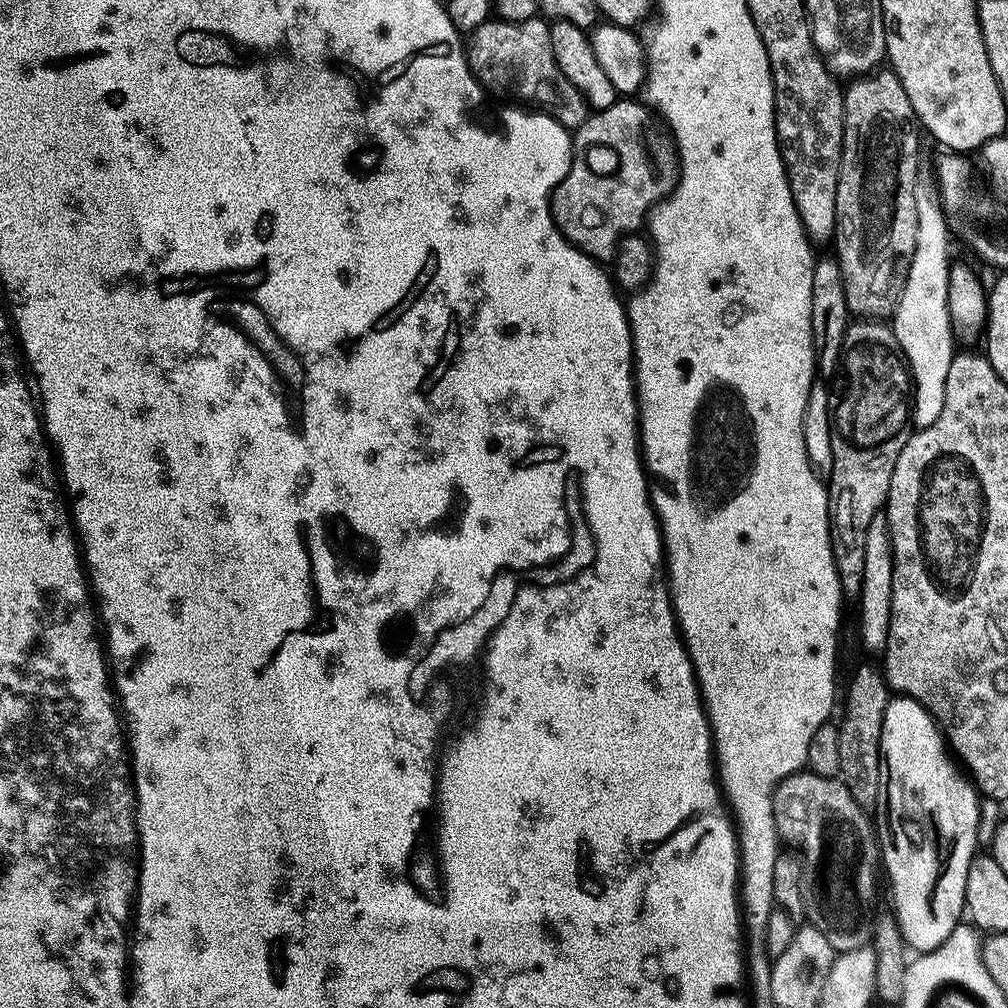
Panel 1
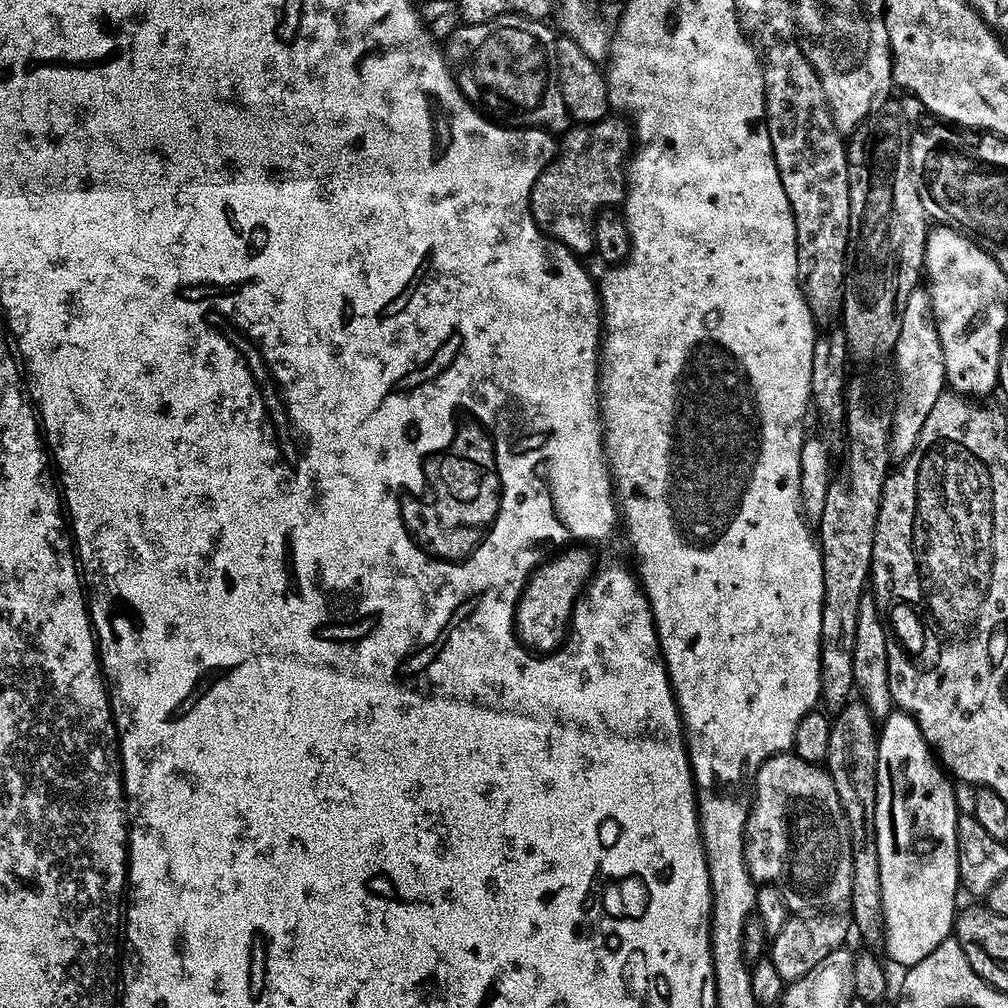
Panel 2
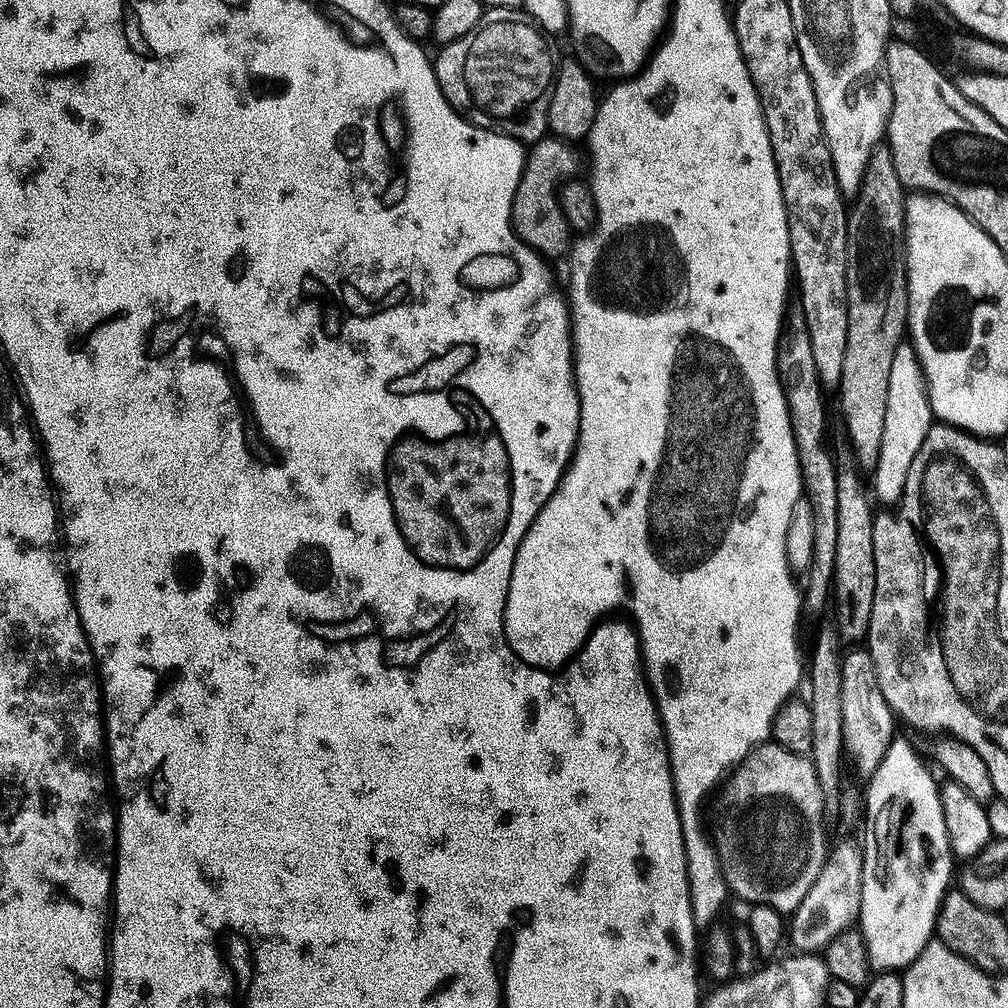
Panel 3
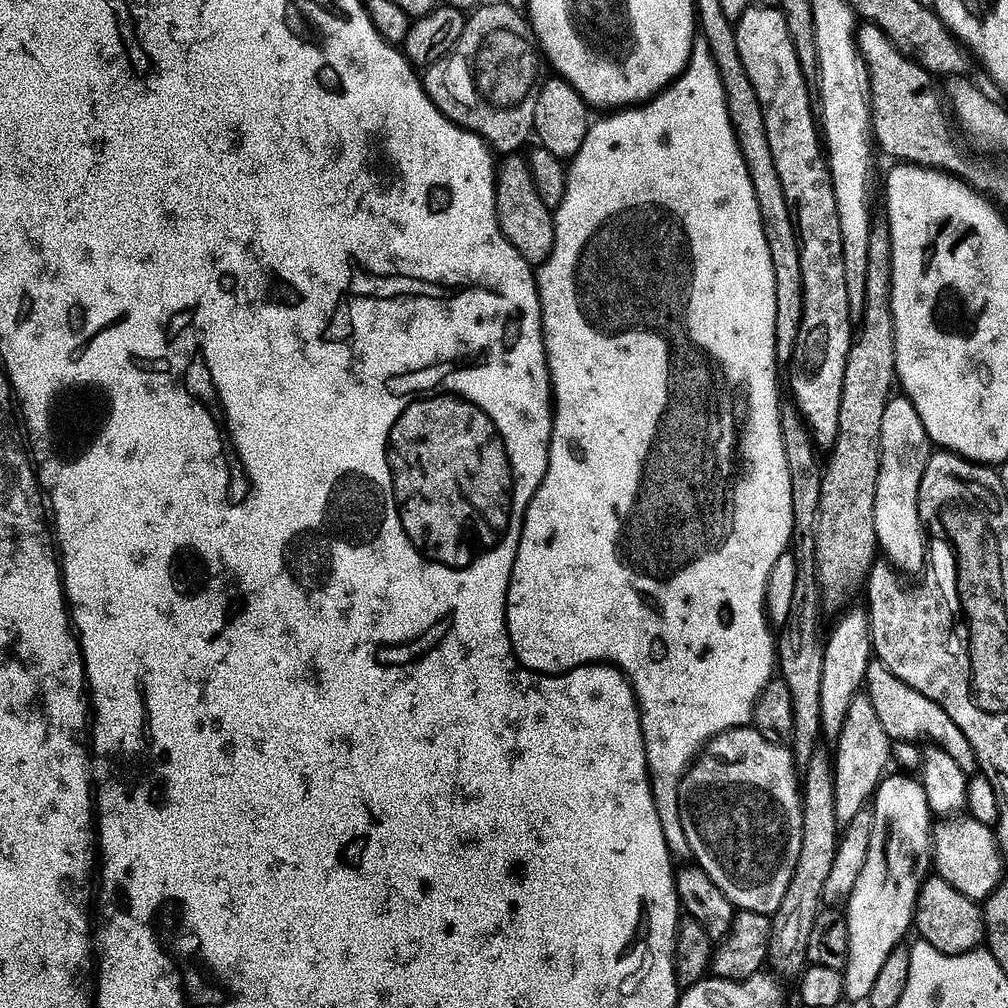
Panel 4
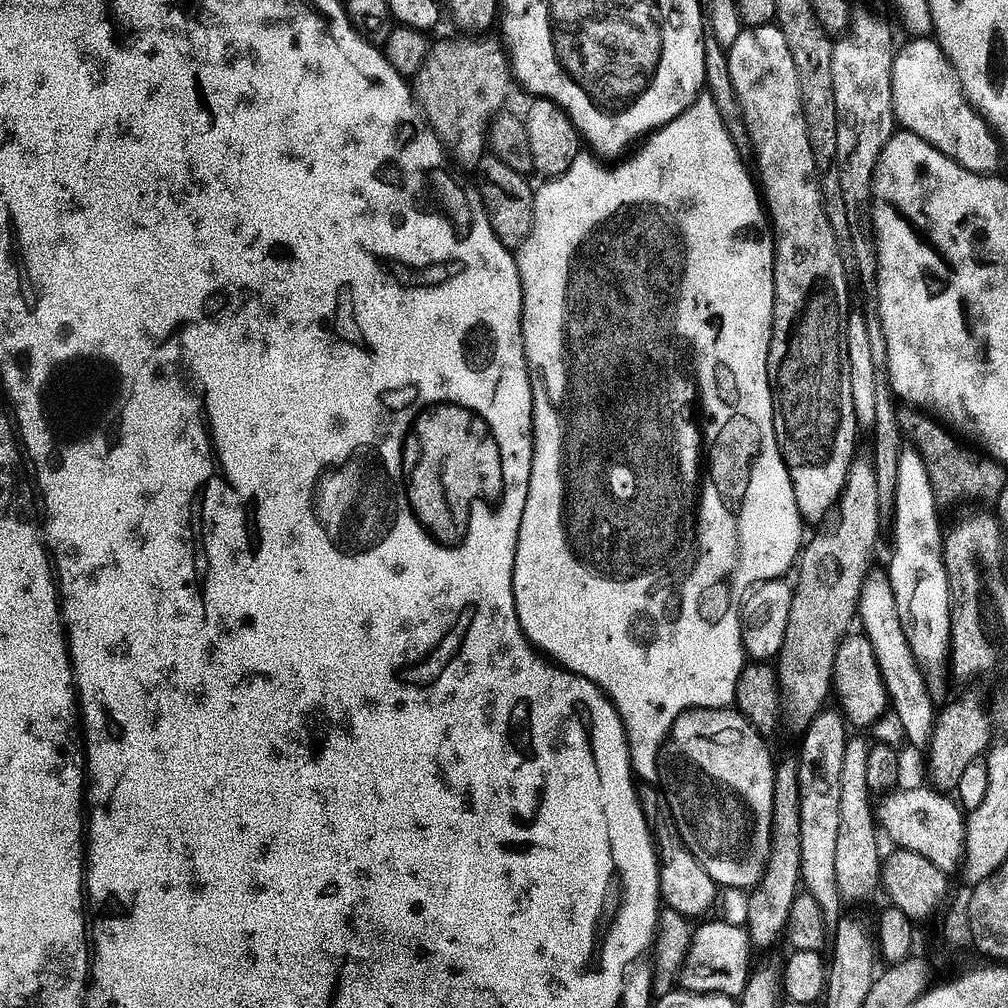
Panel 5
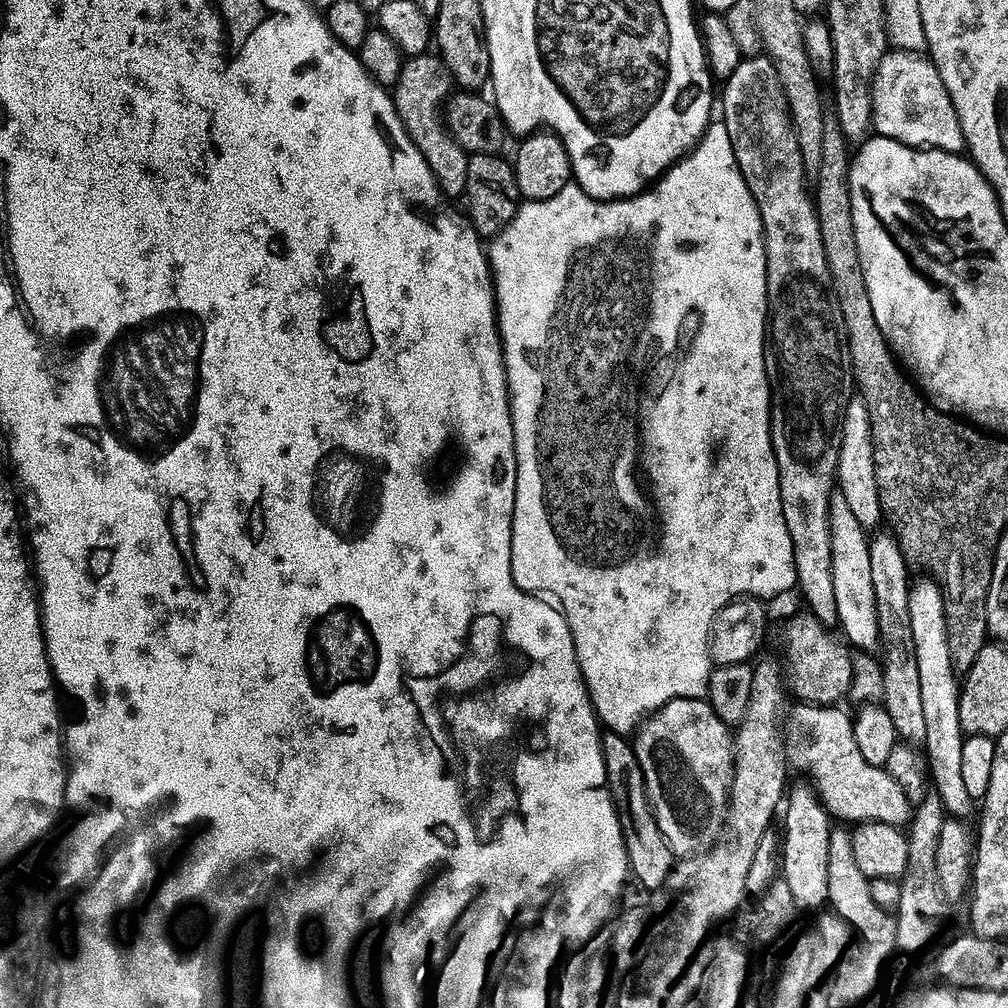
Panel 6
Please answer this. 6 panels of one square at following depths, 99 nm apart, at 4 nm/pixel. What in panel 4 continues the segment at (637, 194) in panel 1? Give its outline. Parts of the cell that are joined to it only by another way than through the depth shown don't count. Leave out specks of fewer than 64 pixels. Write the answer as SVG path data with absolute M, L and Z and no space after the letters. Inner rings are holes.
M508 154L499 161L496 174L496 213L504 237L533 266L545 264L554 250L556 221L554 212L539 197L529 161L523 155Z

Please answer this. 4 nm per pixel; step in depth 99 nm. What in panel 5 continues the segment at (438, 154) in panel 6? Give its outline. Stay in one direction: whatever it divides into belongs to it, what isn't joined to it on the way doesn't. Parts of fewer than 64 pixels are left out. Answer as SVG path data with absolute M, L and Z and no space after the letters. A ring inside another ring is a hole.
M460 38L464 40L444 40L431 47L426 66L414 77L414 95L416 105L424 114L424 119L432 127L453 161L468 170L474 170L484 161L489 151L489 129L497 116L505 111L504 103L514 89L512 62L508 58L505 45L499 39Z

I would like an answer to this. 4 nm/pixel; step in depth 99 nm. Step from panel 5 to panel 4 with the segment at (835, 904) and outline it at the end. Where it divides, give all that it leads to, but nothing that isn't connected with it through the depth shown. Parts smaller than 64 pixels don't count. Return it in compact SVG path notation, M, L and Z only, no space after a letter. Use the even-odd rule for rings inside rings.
M852 610L844 615L835 626L831 636L827 637L824 648L822 672L822 734L825 739L837 741L845 728L846 716L849 714L853 698L861 693L868 677L868 668L874 660L872 647L871 621L867 611Z

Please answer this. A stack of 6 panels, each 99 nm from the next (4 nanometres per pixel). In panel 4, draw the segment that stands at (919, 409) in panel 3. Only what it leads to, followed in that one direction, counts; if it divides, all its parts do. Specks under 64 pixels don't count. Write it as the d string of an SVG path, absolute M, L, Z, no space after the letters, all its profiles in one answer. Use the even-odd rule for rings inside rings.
M900 394L889 400L886 415L882 418L882 466L878 474L878 494L874 498L874 526L879 551L888 555L885 556L887 563L901 574L923 573L926 568L926 525L920 517L920 491L933 451L934 445L926 434L926 426L922 426L922 418L918 418L918 410L914 410L908 397Z

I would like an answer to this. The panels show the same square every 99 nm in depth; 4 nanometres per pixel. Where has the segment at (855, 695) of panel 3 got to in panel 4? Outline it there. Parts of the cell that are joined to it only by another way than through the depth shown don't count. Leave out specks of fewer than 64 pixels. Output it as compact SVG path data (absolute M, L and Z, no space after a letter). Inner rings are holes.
M859 694L853 698L853 704L850 706L849 714L846 716L845 728L841 736L835 743L837 752L834 752L834 804L836 817L841 826L847 826L858 818L863 810L867 809L873 803L875 794L880 789L880 781L885 779L888 766L893 763L893 745L894 741L882 730L882 722L878 718L878 710L874 710L874 702L866 694Z

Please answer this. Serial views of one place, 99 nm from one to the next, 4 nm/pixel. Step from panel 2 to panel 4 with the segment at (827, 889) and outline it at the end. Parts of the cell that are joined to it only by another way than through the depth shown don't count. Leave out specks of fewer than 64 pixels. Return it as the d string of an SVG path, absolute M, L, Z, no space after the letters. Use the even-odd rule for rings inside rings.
M755 727L735 728L724 735L712 740L704 748L699 758L689 769L684 782L680 784L680 817L682 826L686 831L686 838L689 853L693 855L693 860L697 867L703 869L704 873L710 878L736 910L743 912L753 912L756 915L764 915L769 918L775 916L778 906L782 906L782 898L786 898L786 892L790 890L790 882L794 882L794 874L798 870L798 858L802 858L802 838L804 837L804 798L802 795L802 776L798 771L796 757L783 743L775 739L767 740L760 732L755 732ZM736 782L746 782L746 784L756 784L756 788L728 788L728 784Z

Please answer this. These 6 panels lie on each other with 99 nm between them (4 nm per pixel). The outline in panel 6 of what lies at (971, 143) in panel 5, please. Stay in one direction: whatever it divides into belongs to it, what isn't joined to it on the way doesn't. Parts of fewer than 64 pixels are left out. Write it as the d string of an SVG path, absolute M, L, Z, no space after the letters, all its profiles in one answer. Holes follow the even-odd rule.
M892 50L882 58L877 66L875 80L872 81L872 122L879 135L911 148L957 154L963 153L966 148L962 134L962 122L946 90L946 82L942 82L942 74L936 69L931 59L924 54Z

